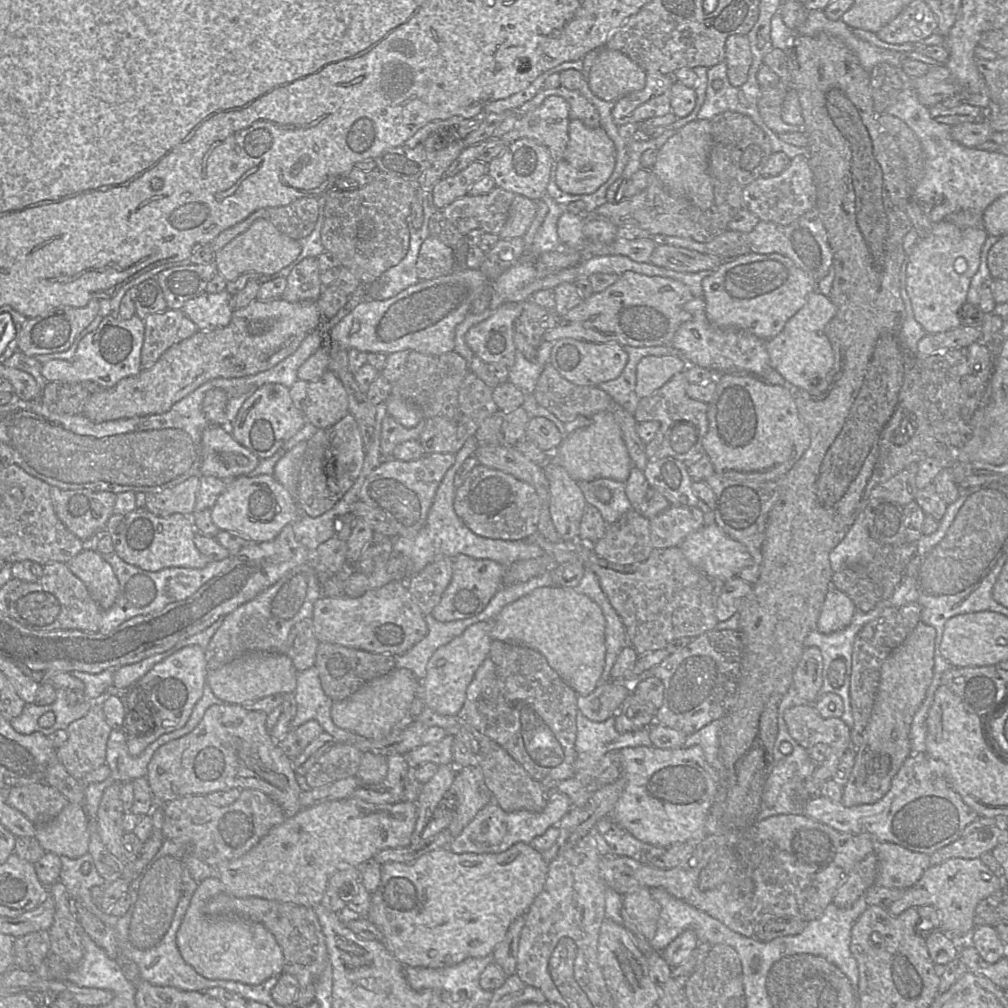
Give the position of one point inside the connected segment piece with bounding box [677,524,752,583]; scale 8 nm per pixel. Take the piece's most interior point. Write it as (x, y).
(709, 549)

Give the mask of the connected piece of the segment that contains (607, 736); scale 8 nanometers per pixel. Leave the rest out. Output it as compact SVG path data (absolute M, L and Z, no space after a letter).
M581 711L576 714L577 735L575 741L576 761L574 764L575 773L572 778L567 779L571 782L596 783L600 775L599 762L601 758L612 750L619 750L625 747L653 746L649 728L642 728L620 733L615 728L615 718L619 711L615 712L605 721L596 722L588 719Z

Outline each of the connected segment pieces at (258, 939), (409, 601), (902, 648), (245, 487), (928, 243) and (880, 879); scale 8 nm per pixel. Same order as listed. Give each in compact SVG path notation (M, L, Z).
M207 878L198 884L176 935L177 947L182 958L199 975L211 980L229 980L257 985L272 976L280 976L284 966L283 951L264 925L236 915L210 917L205 914L204 908L207 902L224 892L225 886L218 878Z
M392 581L356 598L321 596L314 603L311 620L314 635L319 643L328 642L378 654L404 654L428 633L425 615L414 602L405 581Z
M919 621L906 640L895 648L883 662L872 714L868 725L863 731L863 741L859 749L857 749L853 770L847 783L843 786L841 803L845 807L874 804L883 798L891 787L893 777L913 753L909 733L913 717L923 702L933 678L935 638L935 629Z
M273 475L255 477L240 476L226 483L226 489L219 496L210 510L213 523L220 531L236 534L253 543L267 542L275 539L281 530L298 519L298 508L289 492L274 478Z
M943 220L934 223L930 234L916 242L910 251L906 268L907 294L915 319L927 334L961 326L959 310L967 303L971 279L979 268L981 249L987 237L984 228L959 227Z
M877 842L878 867L875 883L886 888L907 889L930 866L930 855L911 851L891 842Z

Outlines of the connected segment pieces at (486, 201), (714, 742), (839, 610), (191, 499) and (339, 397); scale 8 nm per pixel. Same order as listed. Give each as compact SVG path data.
M496 186L483 195L466 194L446 206L442 212L463 236L474 229L498 235L508 219L515 195Z
M724 718L714 720L700 730L687 735L683 747L698 745L702 748L706 761L725 779L726 771L720 760L719 733L723 727Z
M830 588L820 610L816 629L823 634L845 628L852 620L856 607L843 592Z
M196 475L161 492L148 492L145 509L160 517L174 514L192 516L199 486L200 475Z
M327 370L320 378L307 383L306 397L302 414L306 425L316 429L333 426L349 413L349 402L346 390L337 375Z

